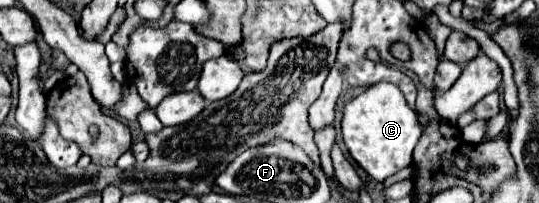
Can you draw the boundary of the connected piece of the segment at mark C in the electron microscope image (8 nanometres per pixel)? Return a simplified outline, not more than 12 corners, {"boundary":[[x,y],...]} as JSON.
{"boundary":[[393,83],[343,109],[357,165],[385,181],[413,161],[415,113]]}

